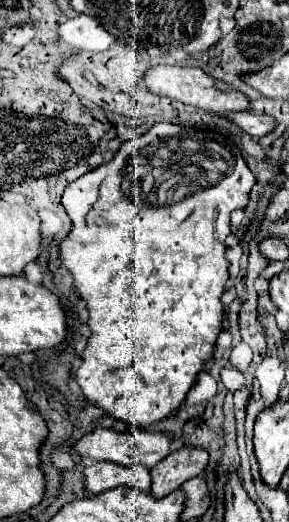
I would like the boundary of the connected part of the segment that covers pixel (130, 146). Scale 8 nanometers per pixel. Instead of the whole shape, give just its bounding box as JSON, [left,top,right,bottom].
[58,123,256,427]

